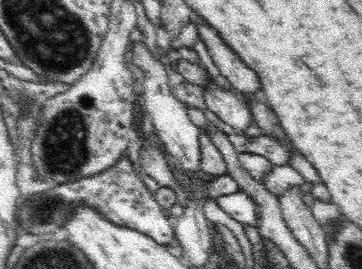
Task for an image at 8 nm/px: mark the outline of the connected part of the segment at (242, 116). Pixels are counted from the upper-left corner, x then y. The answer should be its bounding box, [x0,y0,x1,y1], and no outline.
[204,81,254,133]

